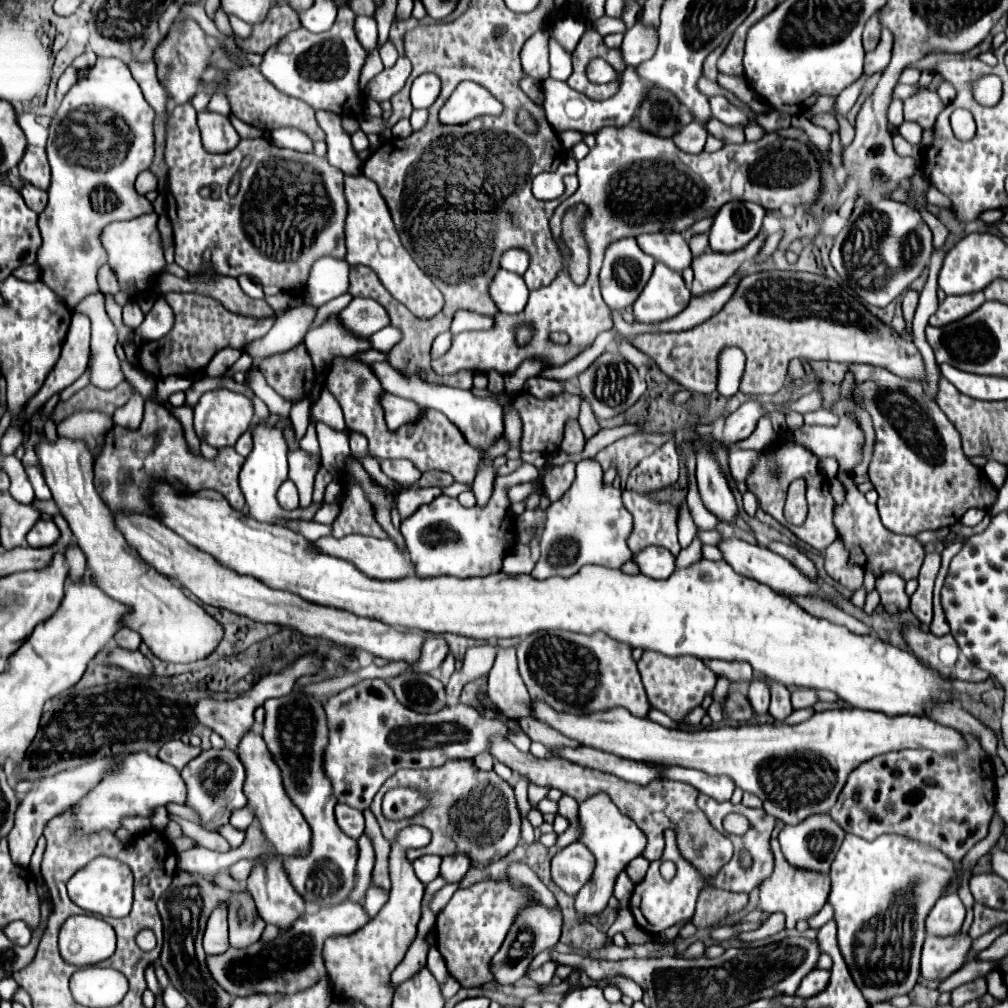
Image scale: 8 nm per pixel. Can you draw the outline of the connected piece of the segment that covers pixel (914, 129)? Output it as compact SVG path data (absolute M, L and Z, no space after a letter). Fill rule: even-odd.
M902 122L898 126L898 134L908 140L910 144L920 144L922 140L922 128L918 124L912 124L912 122Z

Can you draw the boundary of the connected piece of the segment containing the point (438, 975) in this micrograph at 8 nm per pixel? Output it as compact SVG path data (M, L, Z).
M430 948L430 952L428 952L428 970L432 972L432 976L442 984L450 974L448 974L448 970L446 970L446 964L444 964L444 958L440 956L440 952L438 952L438 948Z

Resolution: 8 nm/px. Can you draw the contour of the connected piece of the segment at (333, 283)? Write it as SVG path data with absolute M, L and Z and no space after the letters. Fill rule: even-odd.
M320 258L312 270L308 284L304 288L304 302L312 306L322 306L332 298L348 290L350 264L336 258Z

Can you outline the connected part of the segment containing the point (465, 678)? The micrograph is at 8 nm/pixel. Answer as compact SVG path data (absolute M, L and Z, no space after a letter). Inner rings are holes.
M482 644L482 646L468 648L464 662L462 662L462 668L452 674L452 678L446 686L448 696L458 698L464 684L486 676L494 664L494 658L496 658L496 646L494 644Z

